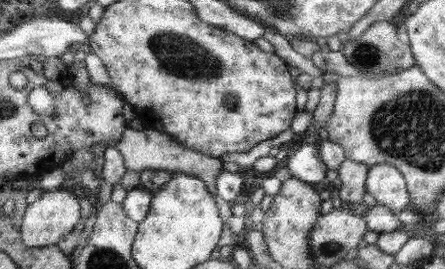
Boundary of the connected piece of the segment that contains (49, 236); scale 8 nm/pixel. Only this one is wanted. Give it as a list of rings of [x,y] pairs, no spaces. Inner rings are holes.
[[[57,189],[44,191],[34,203],[28,204],[22,219],[20,234],[22,242],[30,248],[40,248],[58,244],[62,236],[72,232],[80,220],[80,204],[78,198],[70,191]]]

